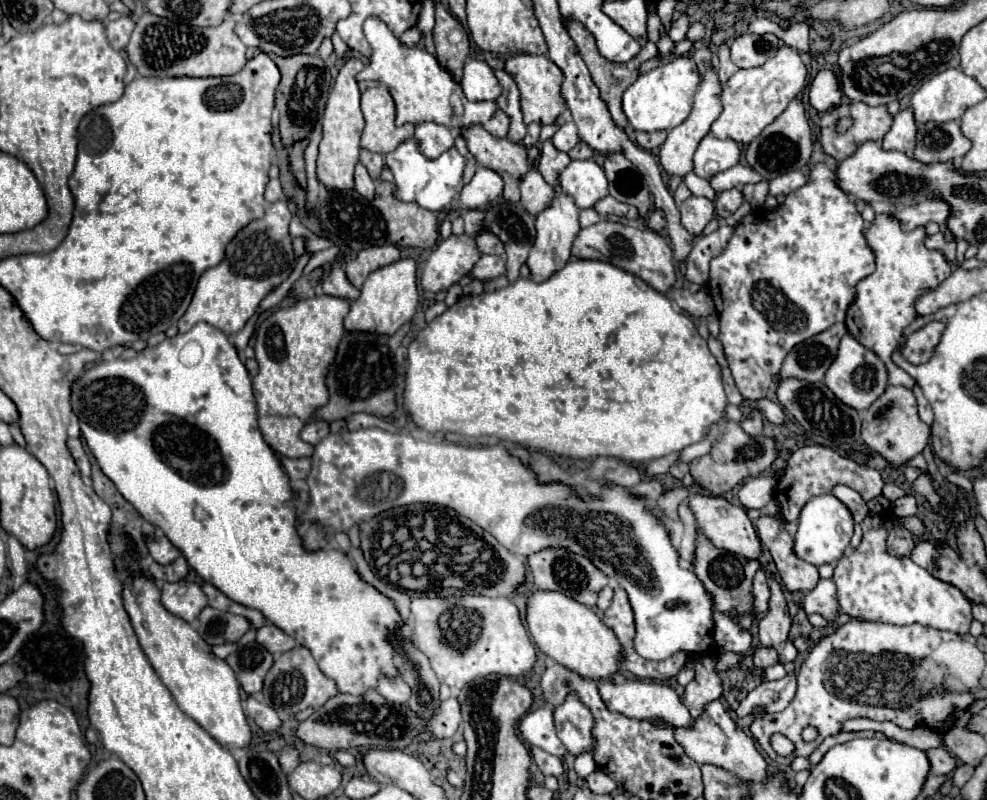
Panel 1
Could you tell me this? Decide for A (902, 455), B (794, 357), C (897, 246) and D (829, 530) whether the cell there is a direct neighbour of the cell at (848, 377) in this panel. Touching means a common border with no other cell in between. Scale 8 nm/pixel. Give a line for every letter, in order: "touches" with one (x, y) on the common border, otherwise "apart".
A: touches (875, 399)
B: touches (835, 356)
C: touches (873, 353)
D: apart

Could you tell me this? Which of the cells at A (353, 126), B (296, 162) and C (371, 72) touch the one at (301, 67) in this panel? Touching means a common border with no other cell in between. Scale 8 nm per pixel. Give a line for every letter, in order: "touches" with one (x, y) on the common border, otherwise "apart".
A: touches (327, 98)
B: touches (298, 142)
C: apart

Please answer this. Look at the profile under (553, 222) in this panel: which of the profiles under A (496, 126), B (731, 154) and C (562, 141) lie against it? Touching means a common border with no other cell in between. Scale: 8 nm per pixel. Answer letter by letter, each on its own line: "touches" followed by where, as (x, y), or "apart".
A: apart
B: apart
C: apart

